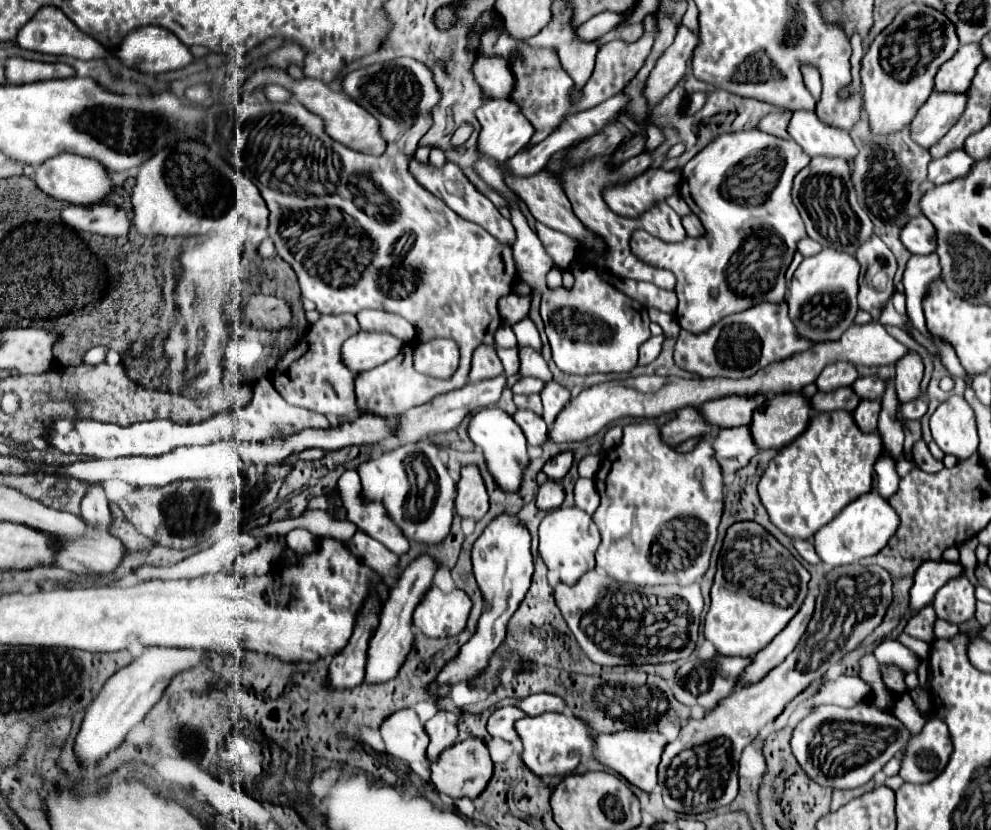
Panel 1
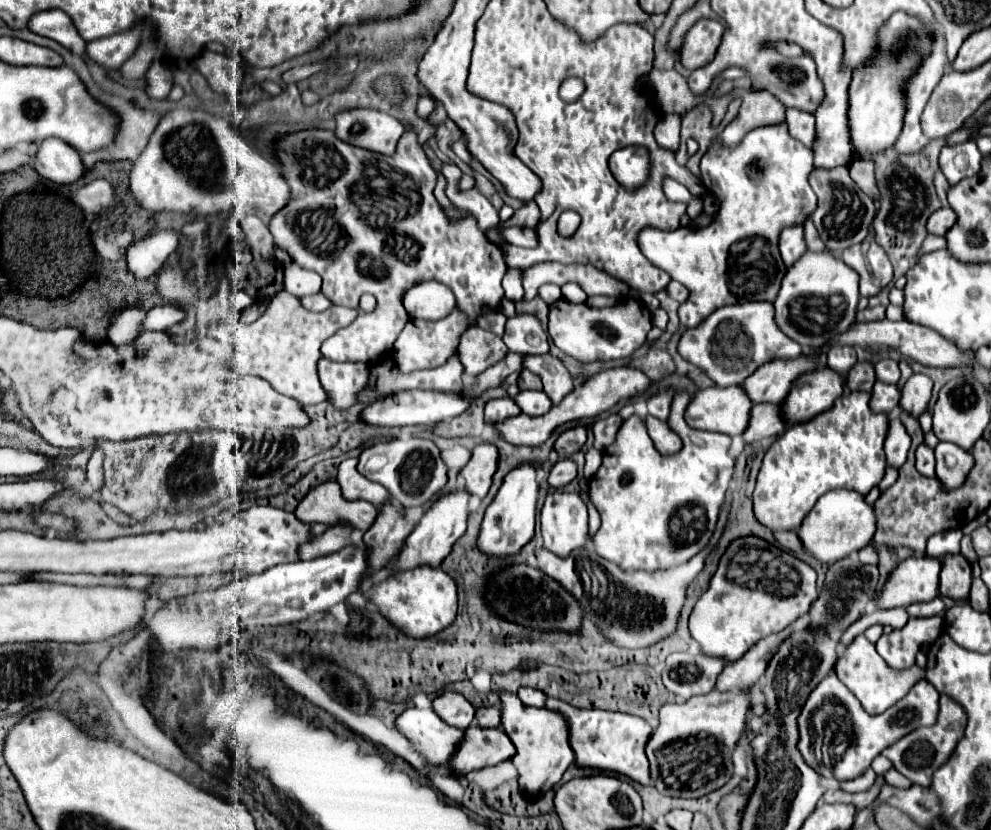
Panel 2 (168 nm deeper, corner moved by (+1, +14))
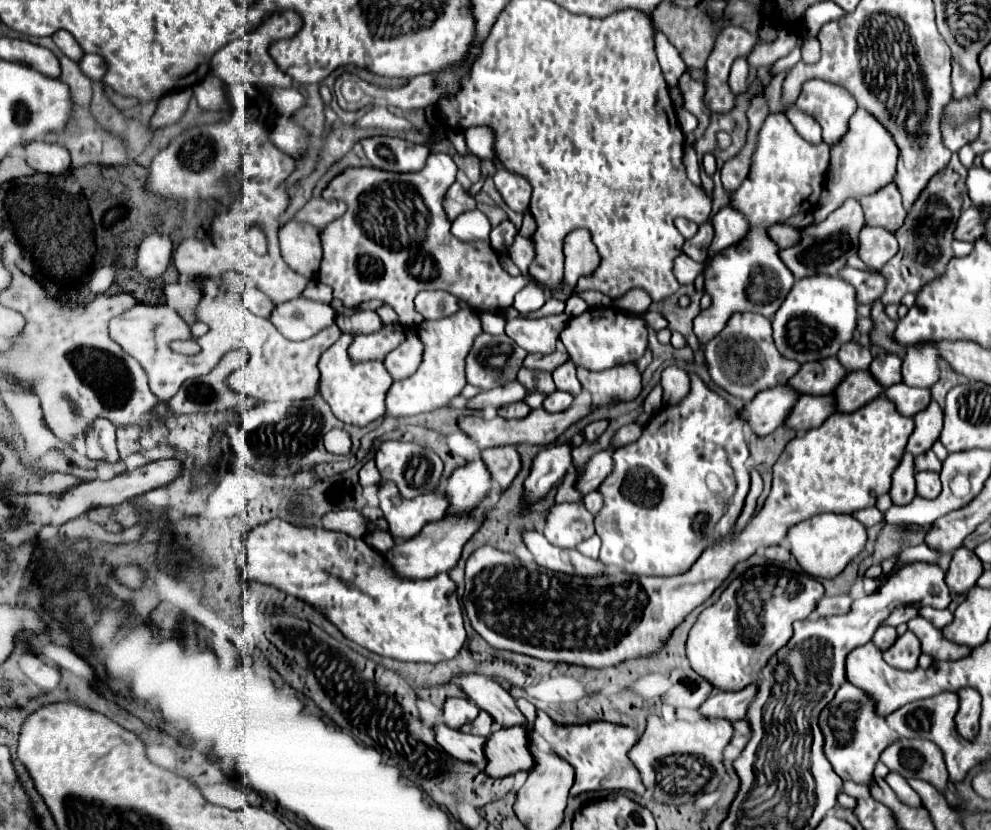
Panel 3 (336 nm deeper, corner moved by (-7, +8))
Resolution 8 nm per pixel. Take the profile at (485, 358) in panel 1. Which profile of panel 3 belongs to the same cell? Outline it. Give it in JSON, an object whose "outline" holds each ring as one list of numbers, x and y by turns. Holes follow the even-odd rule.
{"outline":[[480,334,466,358,466,380,482,390,490,390,516,380,526,352,512,338]]}

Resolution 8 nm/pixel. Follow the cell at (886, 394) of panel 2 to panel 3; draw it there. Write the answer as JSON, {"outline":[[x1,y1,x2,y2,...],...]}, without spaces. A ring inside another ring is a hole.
{"outline":[[894,384,886,388,886,398,894,402,902,416,914,416,930,402,930,390,926,388,906,388,906,384]]}

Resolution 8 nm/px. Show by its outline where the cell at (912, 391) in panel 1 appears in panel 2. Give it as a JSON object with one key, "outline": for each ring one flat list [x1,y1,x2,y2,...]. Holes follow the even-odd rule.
{"outline":[[912,374,902,388,902,400,900,400,902,410,912,414,914,418,920,418,928,410,930,392,932,392,932,380,924,374]]}

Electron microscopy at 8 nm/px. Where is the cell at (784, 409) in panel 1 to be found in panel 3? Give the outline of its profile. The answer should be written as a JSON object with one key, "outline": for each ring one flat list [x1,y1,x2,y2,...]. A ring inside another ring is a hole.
{"outline":[[848,372,846,378,836,386,834,400,838,412,854,412,862,408,862,404,868,404,874,396,878,396,882,388,874,384,874,378,870,372]]}

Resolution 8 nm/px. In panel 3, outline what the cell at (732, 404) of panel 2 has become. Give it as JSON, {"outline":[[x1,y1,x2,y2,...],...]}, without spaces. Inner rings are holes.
{"outline":[[780,384,778,388,758,392,738,416,744,420,744,424,750,426,752,434,766,436,782,426,782,420,786,418,786,412,790,412,790,408,794,406,796,398,798,392,794,392,786,384]]}

